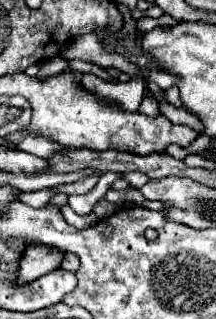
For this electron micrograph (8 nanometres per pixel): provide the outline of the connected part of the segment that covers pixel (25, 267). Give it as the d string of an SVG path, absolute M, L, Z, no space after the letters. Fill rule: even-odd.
M28 244L28 248L22 254L22 260L18 264L18 276L16 286L26 286L34 282L36 278L56 270L62 262L62 252L58 248L42 246L42 244Z

